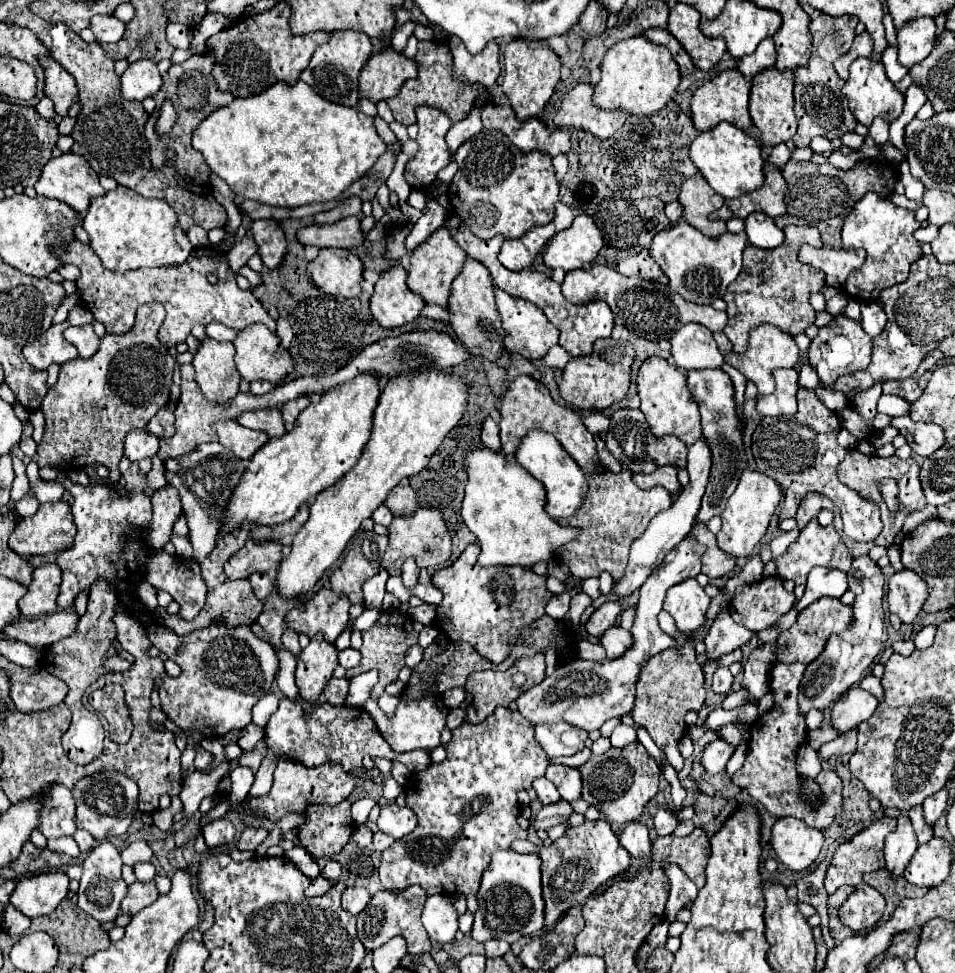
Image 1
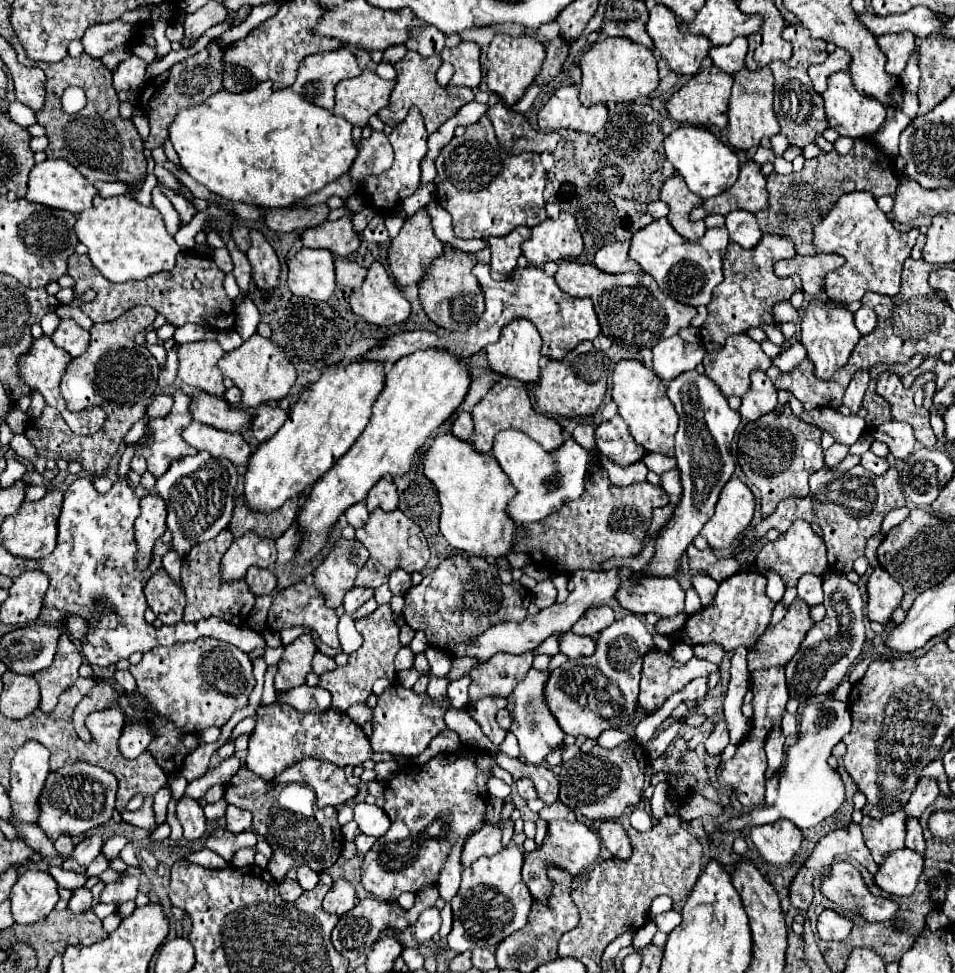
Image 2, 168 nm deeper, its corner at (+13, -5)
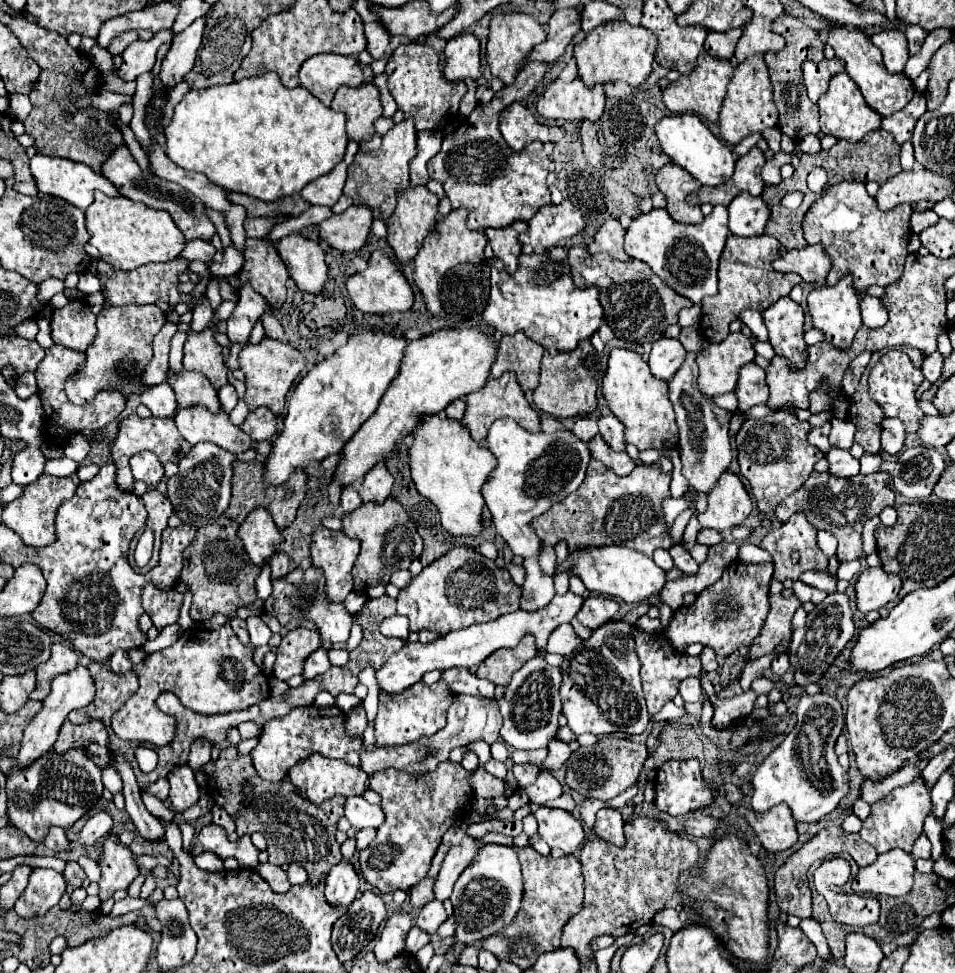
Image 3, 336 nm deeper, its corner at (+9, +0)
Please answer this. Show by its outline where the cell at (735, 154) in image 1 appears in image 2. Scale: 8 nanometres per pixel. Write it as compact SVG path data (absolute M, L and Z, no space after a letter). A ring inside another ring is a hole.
M695 125L677 127L675 131L671 131L663 139L663 149L665 149L667 161L683 175L687 187L695 195L699 195L703 199L723 193L725 189L729 189L737 181L737 173L739 173L739 159L737 159L737 155L733 153L731 147L723 145L705 127L695 127Z

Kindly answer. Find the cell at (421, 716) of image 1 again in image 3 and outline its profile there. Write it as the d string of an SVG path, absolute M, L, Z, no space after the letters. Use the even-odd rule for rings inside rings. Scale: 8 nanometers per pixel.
M445 680L427 686L417 682L399 694L379 694L379 712L375 718L375 738L377 746L403 746L417 742L419 738L429 738L447 724L447 710L453 702L453 692Z

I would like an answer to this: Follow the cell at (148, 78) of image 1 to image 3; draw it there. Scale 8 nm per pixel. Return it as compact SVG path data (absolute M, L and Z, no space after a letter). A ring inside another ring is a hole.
M159 30L149 42L137 40L133 42L121 56L123 56L123 64L119 66L119 78L129 82L135 80L139 74L143 72L151 72L151 68L155 66L155 54L159 50L161 44L171 42L173 40L173 30Z

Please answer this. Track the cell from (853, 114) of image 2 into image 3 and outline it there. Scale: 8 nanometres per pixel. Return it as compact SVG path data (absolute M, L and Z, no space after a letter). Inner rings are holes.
M839 72L831 78L829 90L819 98L819 114L821 114L821 132L823 134L833 134L839 140L857 142L867 132L873 132L873 130L881 128L881 116L865 102L857 84L845 72Z

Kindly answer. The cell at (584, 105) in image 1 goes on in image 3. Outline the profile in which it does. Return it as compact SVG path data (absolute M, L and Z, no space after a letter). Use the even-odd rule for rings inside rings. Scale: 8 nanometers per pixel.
M579 78L573 82L555 80L537 100L537 112L547 120L591 120L591 122L597 122L603 114L603 108L605 108L603 86L597 84L597 88L585 88L585 84L581 84Z

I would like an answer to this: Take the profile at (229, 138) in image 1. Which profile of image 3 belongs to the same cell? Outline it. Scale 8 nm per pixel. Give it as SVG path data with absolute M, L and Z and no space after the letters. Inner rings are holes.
M275 72L245 78L207 90L189 90L175 106L171 124L165 130L167 156L181 168L201 172L211 182L231 192L249 194L253 198L273 202L301 192L309 182L331 172L345 156L347 132L343 112L335 112L321 104L307 88L285 88Z

